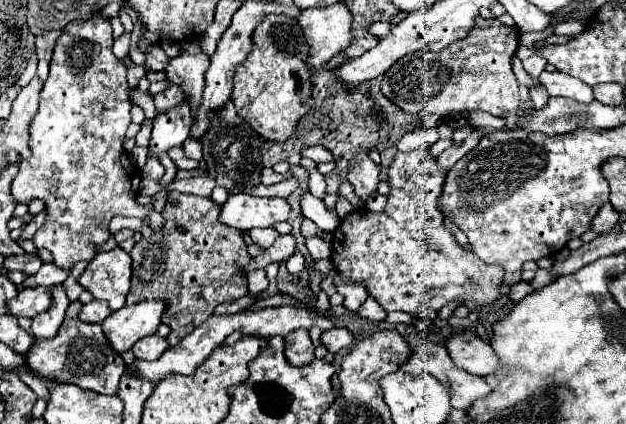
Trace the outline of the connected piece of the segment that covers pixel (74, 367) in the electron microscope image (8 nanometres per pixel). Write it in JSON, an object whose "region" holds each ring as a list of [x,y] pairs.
{"region":[[[72,301],[66,309],[66,317],[62,327],[58,329],[58,335],[54,339],[36,339],[26,353],[26,363],[40,375],[56,379],[58,383],[74,383],[82,389],[114,395],[118,389],[118,381],[124,373],[124,361],[118,353],[112,351],[100,325],[78,321],[80,309],[82,303]]]}

